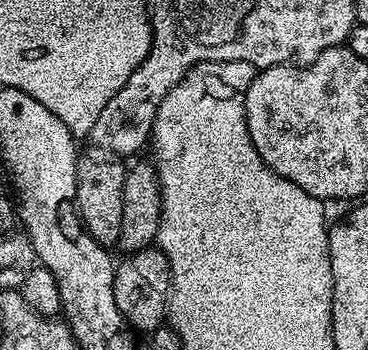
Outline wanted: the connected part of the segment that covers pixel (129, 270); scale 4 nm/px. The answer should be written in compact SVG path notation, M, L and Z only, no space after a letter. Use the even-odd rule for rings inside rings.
M152 246L130 253L123 261L120 259L115 266L113 298L124 321L136 333L150 334L164 327L171 298L171 267L167 255L158 246Z

